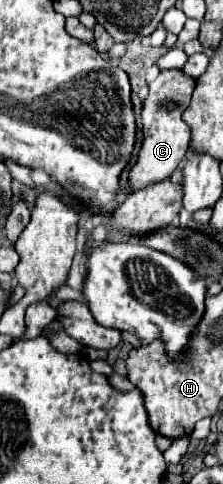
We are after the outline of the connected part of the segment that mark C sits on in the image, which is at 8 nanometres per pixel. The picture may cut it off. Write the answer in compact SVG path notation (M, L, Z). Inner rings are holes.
M162 70L154 82L148 84L148 96L142 102L142 148L138 152L136 164L128 172L128 188L126 192L136 192L146 188L148 184L162 182L170 178L184 162L188 142L190 142L190 128L182 120L184 110L190 104L192 92L196 82L184 76L180 70Z

